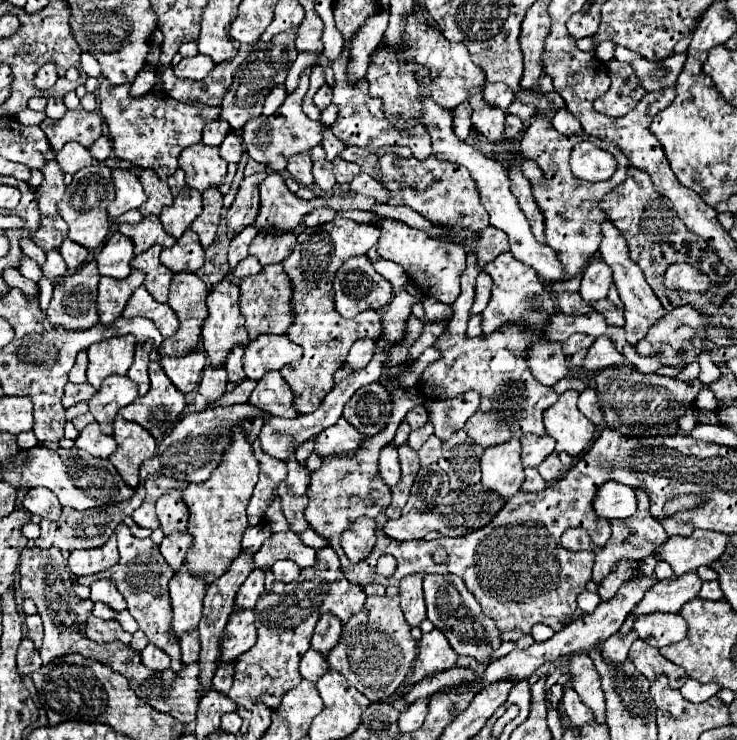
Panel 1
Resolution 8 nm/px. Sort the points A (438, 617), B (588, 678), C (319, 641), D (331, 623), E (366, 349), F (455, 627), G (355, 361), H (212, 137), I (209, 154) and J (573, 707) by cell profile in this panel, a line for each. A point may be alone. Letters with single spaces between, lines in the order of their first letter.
A F
B
C D
E G
H
I
J

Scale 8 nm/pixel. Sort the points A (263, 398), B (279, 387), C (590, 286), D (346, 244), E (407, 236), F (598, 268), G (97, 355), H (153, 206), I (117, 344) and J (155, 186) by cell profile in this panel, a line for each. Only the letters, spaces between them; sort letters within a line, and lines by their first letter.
A B
C F
D
E
G I
H J

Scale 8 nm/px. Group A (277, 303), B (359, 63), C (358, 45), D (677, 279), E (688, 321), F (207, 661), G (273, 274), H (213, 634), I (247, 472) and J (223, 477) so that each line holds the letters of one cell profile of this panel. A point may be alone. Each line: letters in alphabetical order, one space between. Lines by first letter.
A G
B C
D
E
F H
I J

